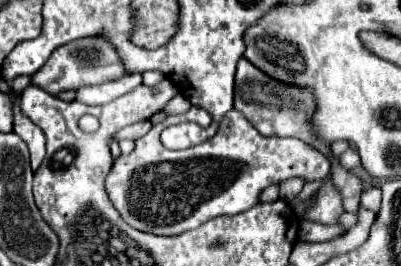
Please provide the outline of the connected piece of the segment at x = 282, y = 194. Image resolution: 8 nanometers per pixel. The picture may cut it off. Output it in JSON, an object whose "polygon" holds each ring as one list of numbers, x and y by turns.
{"polygon":[[286,180,280,184,279,198,290,202,304,186,304,180]]}

